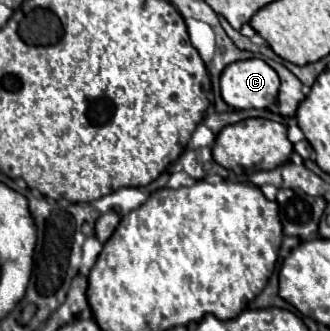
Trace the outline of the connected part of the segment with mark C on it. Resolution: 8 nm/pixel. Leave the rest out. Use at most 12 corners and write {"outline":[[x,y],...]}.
{"outline":[[261,58],[221,74],[231,108],[267,108],[279,76]]}

